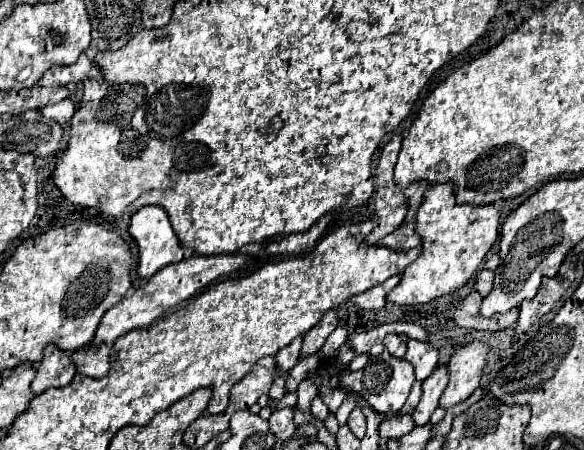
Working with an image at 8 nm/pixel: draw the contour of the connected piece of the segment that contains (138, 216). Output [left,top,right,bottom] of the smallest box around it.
[129,206,183,278]

